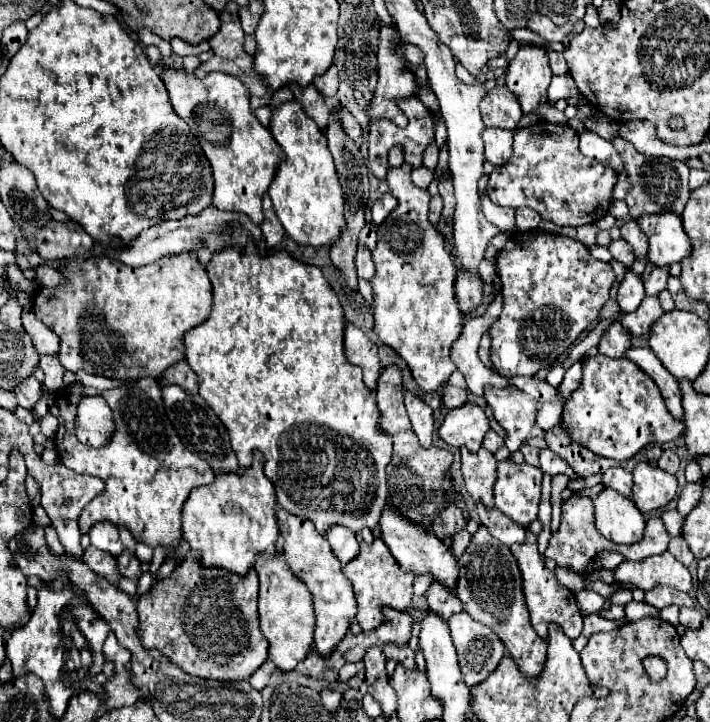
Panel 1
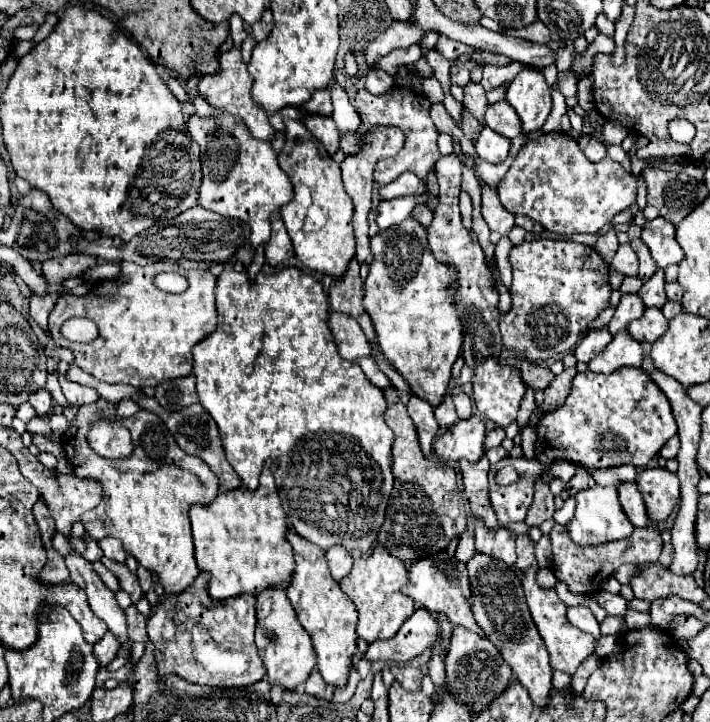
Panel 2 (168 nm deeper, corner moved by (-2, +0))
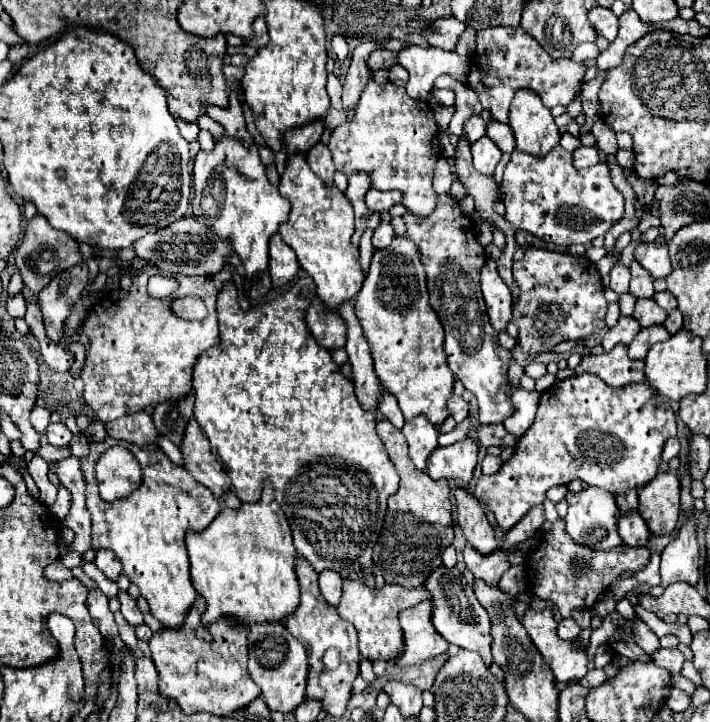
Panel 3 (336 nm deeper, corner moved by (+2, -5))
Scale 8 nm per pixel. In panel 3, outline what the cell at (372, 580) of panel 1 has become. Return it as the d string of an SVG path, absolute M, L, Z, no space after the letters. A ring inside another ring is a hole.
M349 577L343 579L343 595L337 605L337 611L343 619L351 621L359 635L359 651L369 661L391 661L403 647L403 633L399 625L399 613L411 605L417 605L427 599L427 591L421 587L409 591L395 583L385 583L379 587L367 587L363 581L353 581Z

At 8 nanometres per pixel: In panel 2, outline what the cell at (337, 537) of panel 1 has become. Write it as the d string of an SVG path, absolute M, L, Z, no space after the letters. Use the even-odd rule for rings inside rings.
M331 546L327 552L327 564L329 564L329 572L333 576L335 582L339 582L353 566L353 558L347 550L343 550L343 546Z

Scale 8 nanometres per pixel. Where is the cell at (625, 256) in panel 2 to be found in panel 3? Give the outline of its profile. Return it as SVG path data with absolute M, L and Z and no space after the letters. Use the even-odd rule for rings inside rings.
M615 263L615 267L611 269L611 289L617 293L625 293L629 291L629 281L631 281L631 273L629 267L623 263Z

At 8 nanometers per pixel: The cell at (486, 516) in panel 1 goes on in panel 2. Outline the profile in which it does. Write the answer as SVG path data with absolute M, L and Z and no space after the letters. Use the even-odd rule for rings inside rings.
M481 520L475 522L475 552L487 554L495 560L503 560L507 566L513 566L517 560L515 538L517 538L517 534L513 534L505 528L489 532L489 530L485 530Z

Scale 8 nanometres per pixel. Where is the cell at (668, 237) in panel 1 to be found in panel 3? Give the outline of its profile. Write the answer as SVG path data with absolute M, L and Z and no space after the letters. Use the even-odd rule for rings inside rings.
M659 235L651 243L639 243L639 247L635 249L635 259L651 273L653 279L667 277L671 273L669 249L663 235Z

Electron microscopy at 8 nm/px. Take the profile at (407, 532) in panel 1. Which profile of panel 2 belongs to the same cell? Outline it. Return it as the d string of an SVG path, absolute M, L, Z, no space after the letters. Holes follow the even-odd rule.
M439 552L429 558L415 560L409 568L409 584L403 586L401 592L409 596L415 604L427 608L429 612L445 616L451 624L465 626L467 630L481 634L481 628L477 626L471 610L471 588L467 568L457 558L449 558L445 552Z

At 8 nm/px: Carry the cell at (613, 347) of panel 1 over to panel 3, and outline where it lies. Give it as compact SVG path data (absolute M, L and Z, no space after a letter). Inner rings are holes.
M625 345L613 347L609 353L585 355L575 373L593 373L599 375L609 387L623 387L629 383L639 383L645 379L643 361L631 359Z

